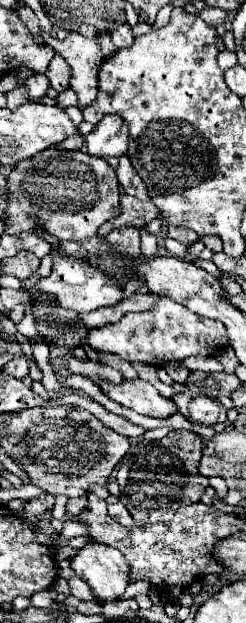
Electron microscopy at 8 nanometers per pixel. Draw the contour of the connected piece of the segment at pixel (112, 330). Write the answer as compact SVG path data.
M160 298L152 310L124 314L120 322L96 328L88 336L88 344L94 350L114 352L128 362L144 362L152 366L164 366L168 362L180 362L188 356L218 356L230 346L226 328L218 320L202 318L186 310L184 306L172 302L170 298Z

